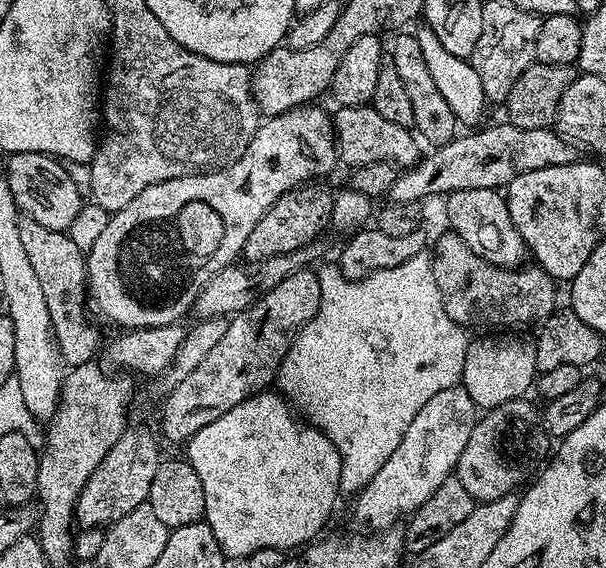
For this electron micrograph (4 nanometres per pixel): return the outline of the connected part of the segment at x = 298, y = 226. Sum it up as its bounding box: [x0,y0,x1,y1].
[243,183,333,263]

